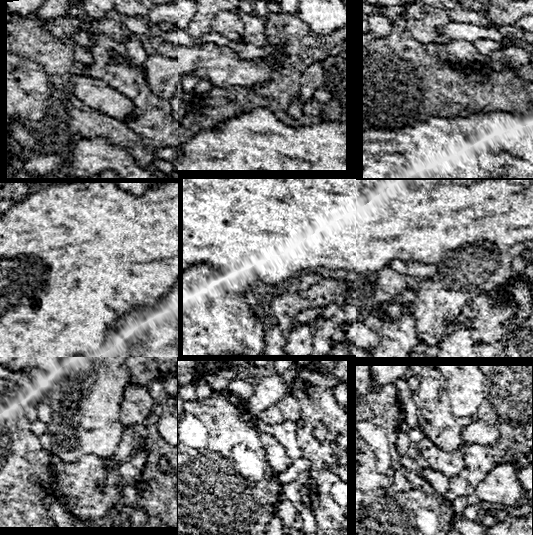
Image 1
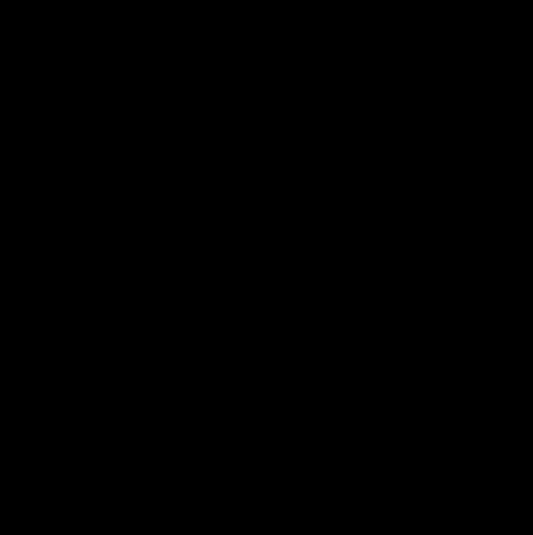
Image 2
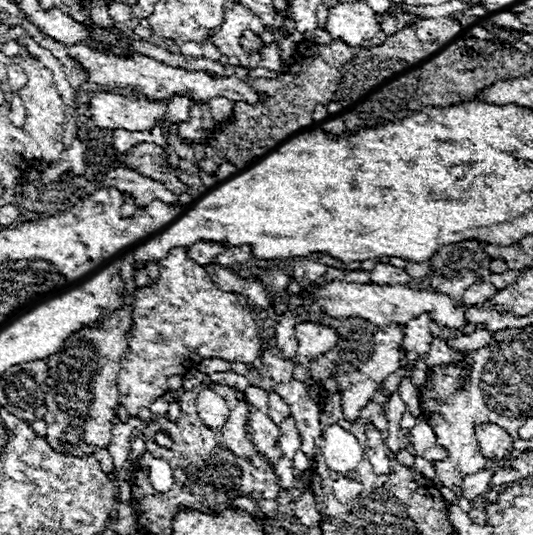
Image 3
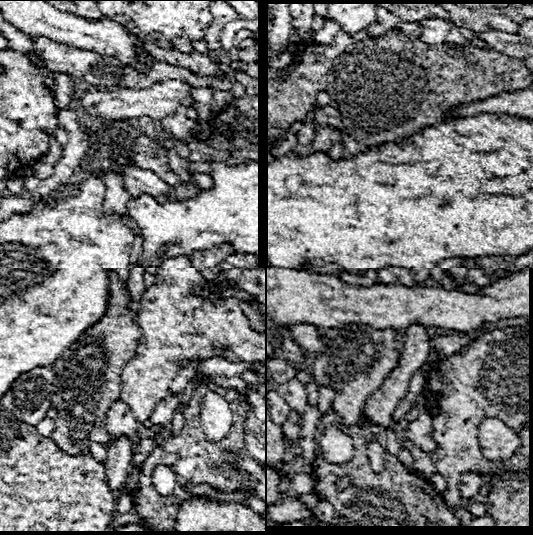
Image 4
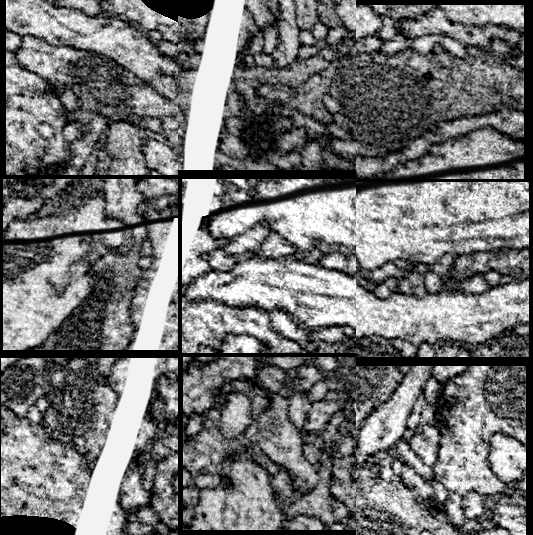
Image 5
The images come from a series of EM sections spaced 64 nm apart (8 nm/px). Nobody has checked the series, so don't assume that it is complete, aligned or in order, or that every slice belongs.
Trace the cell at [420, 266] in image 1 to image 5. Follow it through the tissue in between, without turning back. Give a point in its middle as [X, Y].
[433, 282]

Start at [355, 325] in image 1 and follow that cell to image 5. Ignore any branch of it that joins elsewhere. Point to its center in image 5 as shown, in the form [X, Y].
[330, 335]

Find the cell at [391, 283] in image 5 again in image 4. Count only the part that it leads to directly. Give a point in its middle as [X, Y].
[368, 278]

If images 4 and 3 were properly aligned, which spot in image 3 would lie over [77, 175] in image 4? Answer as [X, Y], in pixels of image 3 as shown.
[93, 186]

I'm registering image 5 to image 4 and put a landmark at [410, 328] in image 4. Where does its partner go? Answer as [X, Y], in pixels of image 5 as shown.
[422, 336]

